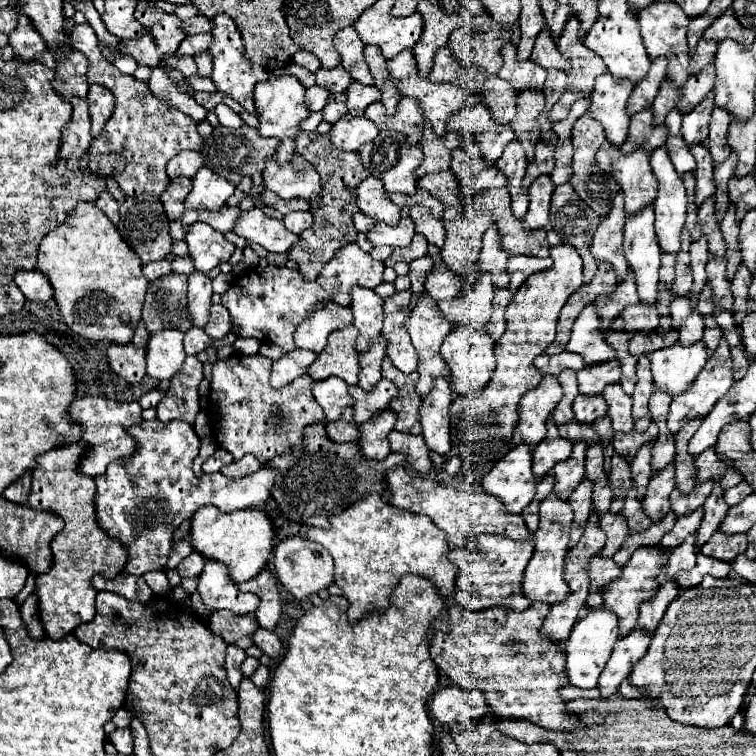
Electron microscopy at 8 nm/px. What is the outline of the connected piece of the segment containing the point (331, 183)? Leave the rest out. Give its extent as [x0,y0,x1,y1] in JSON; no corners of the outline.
[288,131,370,279]

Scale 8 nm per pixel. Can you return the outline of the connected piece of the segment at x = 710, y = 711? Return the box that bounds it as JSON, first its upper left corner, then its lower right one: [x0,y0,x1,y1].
[688,683,750,727]

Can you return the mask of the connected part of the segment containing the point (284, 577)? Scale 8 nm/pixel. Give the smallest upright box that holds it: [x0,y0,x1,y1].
[274,537,334,601]

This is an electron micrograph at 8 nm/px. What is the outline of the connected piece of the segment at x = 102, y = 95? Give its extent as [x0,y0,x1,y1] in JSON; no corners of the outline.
[88,85,114,137]

